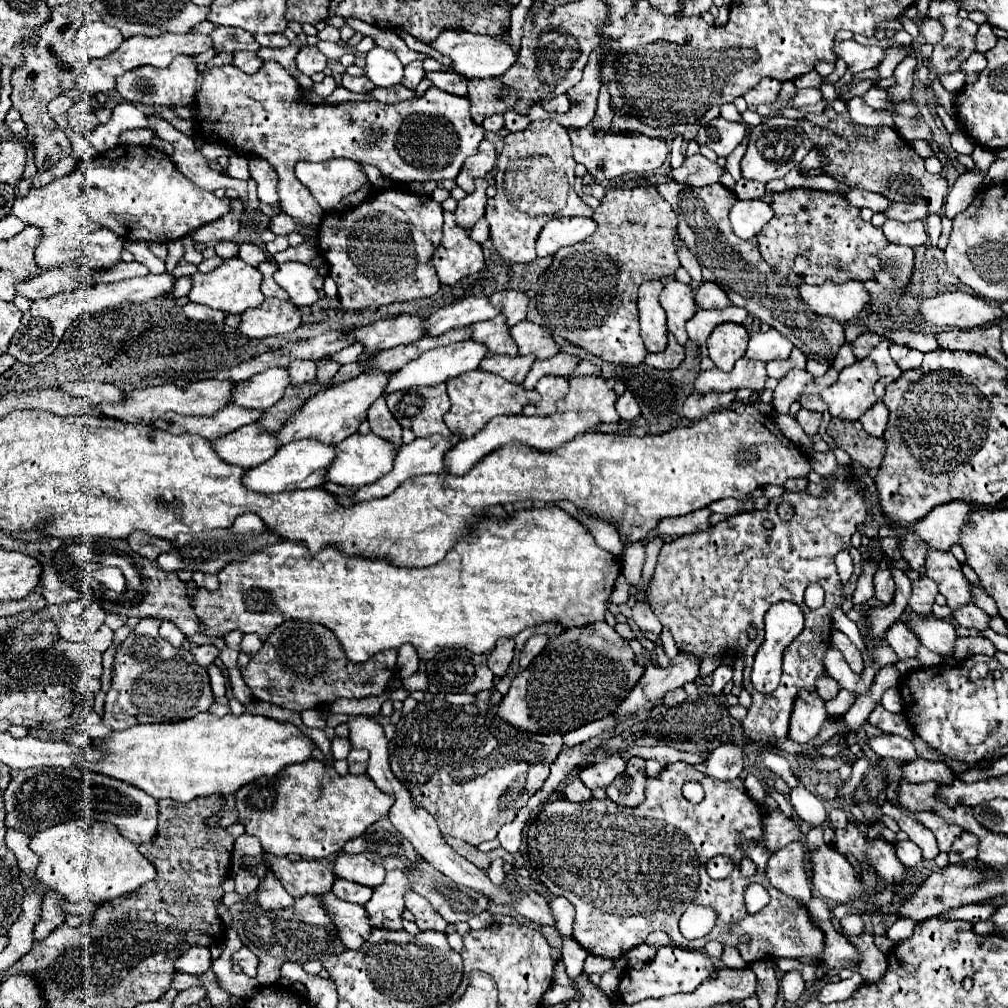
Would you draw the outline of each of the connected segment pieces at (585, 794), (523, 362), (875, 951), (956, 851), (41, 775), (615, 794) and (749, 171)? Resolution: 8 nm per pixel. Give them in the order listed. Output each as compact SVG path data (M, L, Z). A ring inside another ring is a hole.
M574 777L572 783L564 789L564 795L566 795L568 801L572 801L572 803L580 803L580 801L590 801L592 791L586 789L586 787L580 783L578 777Z
M488 355L486 359L482 359L480 367L482 371L494 373L504 377L510 383L522 383L526 373L530 371L530 365L534 363L534 355L526 355L526 357L506 357L506 355Z
M862 933L860 937L850 939L852 945L860 951L860 969L858 973L866 983L876 983L886 973L886 955L874 945L874 937L870 933Z
M964 831L950 849L950 863L956 865L968 859L976 859L976 855L978 855L978 837Z
M42 767L20 771L4 791L6 803L6 827L20 829L24 833L38 833L52 825L70 821L70 819L94 819L110 821L118 825L122 835L134 845L154 843L158 837L158 803L154 797L146 795L142 789L128 785L120 779L88 773L80 769L60 769L60 767Z
M632 757L626 765L624 775L614 779L614 783L606 789L608 797L622 805L622 807L638 807L644 801L644 789L646 789L646 771L644 771L644 759Z
M770 117L758 127L752 127L748 137L750 137L748 149L746 149L746 155L742 157L742 177L762 181L762 183L782 177L788 171L796 169L806 157L806 153L814 147L814 143L810 143L808 135L802 131L800 123L788 117Z

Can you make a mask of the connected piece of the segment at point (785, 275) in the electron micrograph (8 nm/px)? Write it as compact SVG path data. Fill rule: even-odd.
M808 187L772 193L774 219L756 235L760 255L774 267L782 285L822 285L826 281L866 281L880 271L878 253L890 243L880 227L864 221L860 209L840 193L824 193Z

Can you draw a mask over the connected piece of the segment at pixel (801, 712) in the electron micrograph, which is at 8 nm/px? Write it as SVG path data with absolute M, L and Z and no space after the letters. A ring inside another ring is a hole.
M802 691L794 703L794 711L790 717L790 737L802 745L810 743L820 733L826 719L828 713L818 693Z

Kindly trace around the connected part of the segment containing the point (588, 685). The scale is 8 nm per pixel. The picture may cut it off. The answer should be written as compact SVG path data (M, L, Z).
M606 621L574 627L552 637L548 647L512 679L510 691L494 707L494 713L522 731L568 733L610 715L642 673L628 641Z

